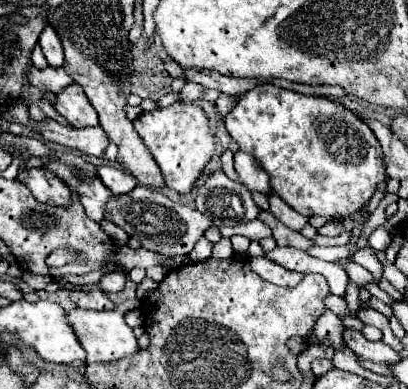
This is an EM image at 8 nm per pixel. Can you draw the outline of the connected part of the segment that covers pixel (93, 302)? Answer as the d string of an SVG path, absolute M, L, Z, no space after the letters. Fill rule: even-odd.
M83 285L81 291L73 291L71 299L81 307L81 309L95 309L95 311L109 311L115 309L117 305L95 285Z

